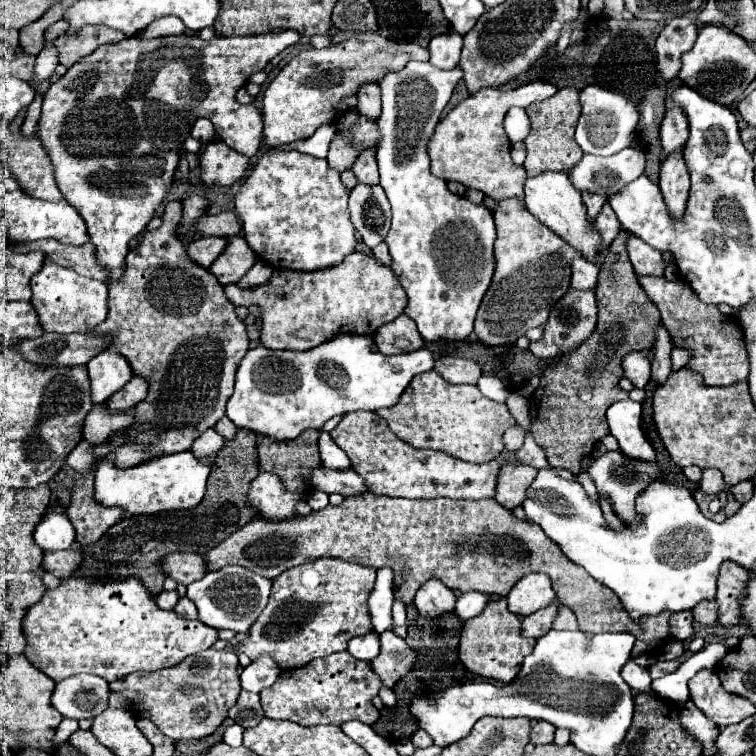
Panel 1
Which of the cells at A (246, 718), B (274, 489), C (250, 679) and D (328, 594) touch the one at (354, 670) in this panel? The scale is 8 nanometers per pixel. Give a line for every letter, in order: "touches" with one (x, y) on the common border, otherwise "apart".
A: touches (261, 705)
B: apart
C: touches (272, 683)
D: touches (313, 659)

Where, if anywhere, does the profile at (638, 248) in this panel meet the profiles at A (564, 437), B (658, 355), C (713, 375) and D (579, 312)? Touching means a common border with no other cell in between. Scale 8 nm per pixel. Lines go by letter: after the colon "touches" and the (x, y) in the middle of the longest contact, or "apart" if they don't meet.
A: touches (628, 257)
B: apart
C: touches (650, 275)
D: apart

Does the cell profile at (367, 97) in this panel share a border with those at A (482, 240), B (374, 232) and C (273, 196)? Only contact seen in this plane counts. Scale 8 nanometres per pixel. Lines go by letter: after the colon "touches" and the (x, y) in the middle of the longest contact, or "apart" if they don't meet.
A: touches (380, 100)
B: apart
C: apart

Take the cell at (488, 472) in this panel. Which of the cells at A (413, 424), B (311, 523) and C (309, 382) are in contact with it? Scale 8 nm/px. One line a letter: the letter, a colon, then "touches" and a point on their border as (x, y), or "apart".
A: touches (427, 448)
B: touches (429, 498)
C: touches (359, 410)

